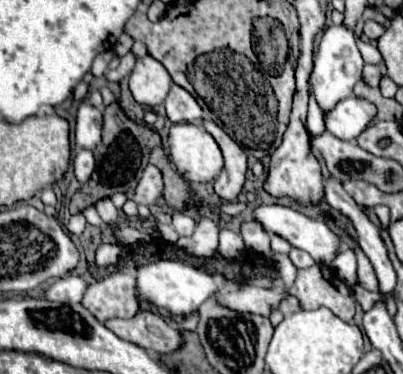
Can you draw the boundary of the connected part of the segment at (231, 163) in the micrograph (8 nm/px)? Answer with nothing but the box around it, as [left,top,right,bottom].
[203,119,247,201]

